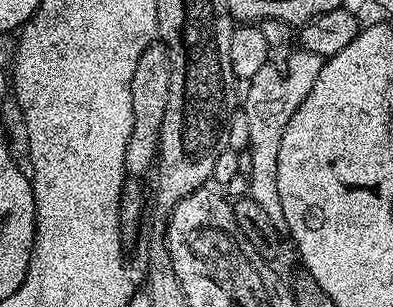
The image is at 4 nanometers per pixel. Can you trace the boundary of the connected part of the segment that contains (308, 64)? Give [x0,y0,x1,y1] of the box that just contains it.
[229,48,323,234]

